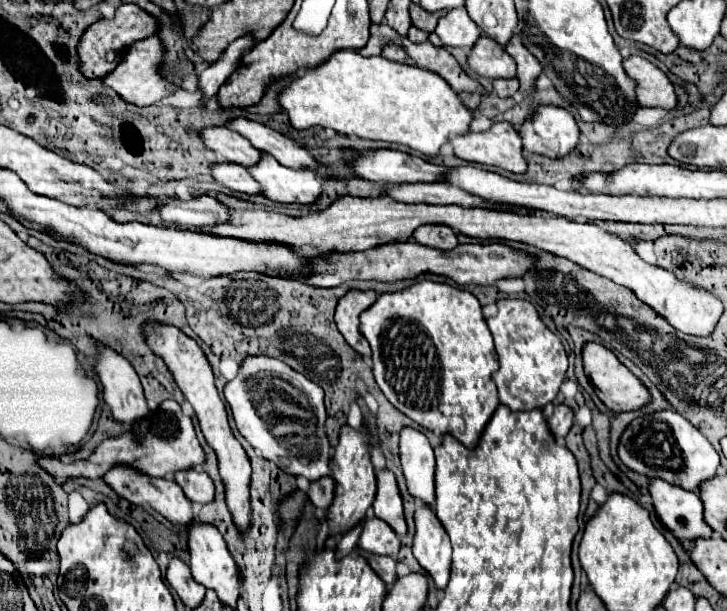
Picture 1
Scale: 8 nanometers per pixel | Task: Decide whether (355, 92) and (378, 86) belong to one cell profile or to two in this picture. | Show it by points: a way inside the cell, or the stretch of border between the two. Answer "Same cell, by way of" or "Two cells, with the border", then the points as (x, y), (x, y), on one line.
Same cell, by way of (366, 91)

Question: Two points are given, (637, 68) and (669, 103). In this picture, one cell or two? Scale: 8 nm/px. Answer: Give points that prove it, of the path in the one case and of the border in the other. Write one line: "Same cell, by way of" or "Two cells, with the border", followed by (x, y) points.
Same cell, by way of (651, 85)

